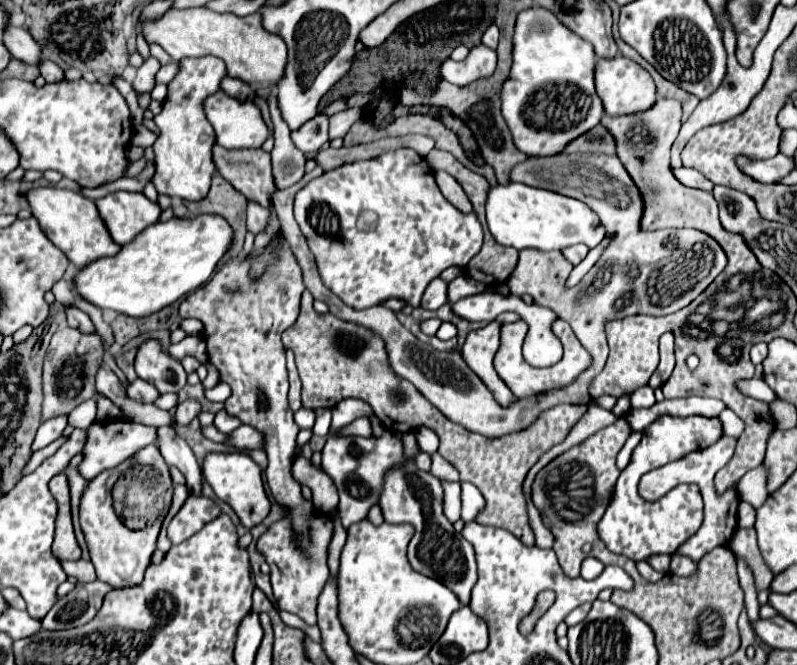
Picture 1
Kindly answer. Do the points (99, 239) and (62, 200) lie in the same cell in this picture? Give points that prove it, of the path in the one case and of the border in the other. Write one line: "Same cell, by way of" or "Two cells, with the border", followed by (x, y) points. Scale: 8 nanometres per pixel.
Same cell, by way of (73, 227)

